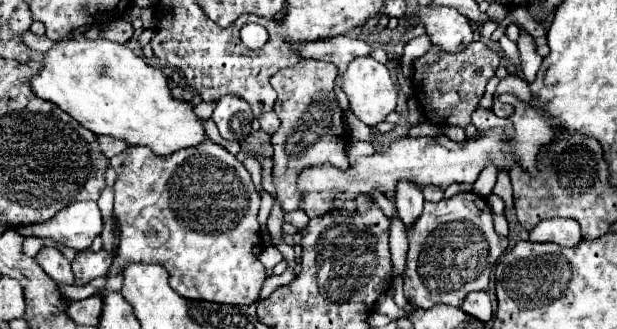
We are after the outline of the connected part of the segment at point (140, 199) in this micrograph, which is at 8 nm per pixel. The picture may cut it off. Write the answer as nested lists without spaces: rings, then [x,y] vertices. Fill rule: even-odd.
[[[210,140],[204,142],[202,146],[174,152],[170,158],[158,158],[152,150],[148,150],[144,146],[128,146],[128,150],[124,150],[122,154],[118,154],[114,158],[110,158],[110,166],[118,174],[118,180],[114,184],[114,218],[116,218],[118,228],[120,228],[120,244],[118,244],[118,252],[114,256],[114,262],[108,270],[108,274],[122,274],[122,270],[130,262],[146,262],[146,264],[152,262],[152,264],[160,264],[168,270],[170,288],[176,290],[176,294],[180,294],[182,298],[206,300],[206,302],[218,302],[218,304],[234,304],[234,306],[236,304],[252,304],[252,302],[258,300],[262,282],[266,280],[266,268],[262,266],[262,262],[258,258],[262,248],[264,248],[262,238],[260,238],[260,224],[256,220],[258,208],[260,208],[260,194],[256,192],[248,170],[244,168],[244,164],[236,156],[232,156],[222,146],[218,146]]]

